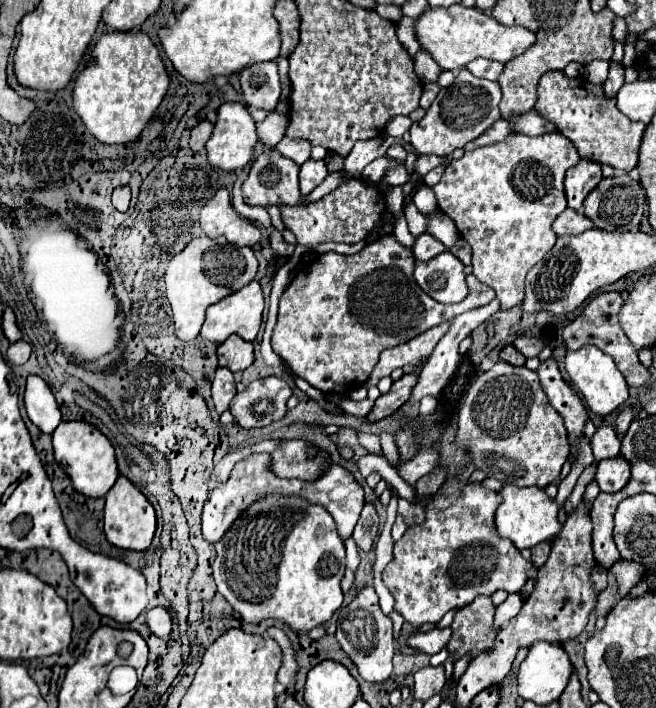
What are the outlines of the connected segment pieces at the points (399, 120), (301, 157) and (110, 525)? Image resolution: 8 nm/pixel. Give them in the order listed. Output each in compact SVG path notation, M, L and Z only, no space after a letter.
M399 115L399 117L395 117L393 121L389 121L385 133L391 135L391 137L403 137L403 133L409 131L411 123L413 123L413 121L411 121L409 117L401 117L401 115Z
M283 137L283 139L275 145L275 149L277 149L283 157L295 161L297 165L303 165L303 163L311 157L311 143L305 141L305 139L289 139L289 137Z
M119 477L115 487L107 493L105 503L105 537L109 543L121 549L131 551L147 551L155 535L155 511L153 505L147 501L147 497L127 479Z

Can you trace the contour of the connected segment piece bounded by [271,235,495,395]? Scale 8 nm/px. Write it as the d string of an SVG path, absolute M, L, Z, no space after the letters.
M393 235L381 237L371 245L365 245L355 255L339 255L339 253L325 253L315 261L307 263L299 269L281 295L279 301L279 317L273 329L273 351L283 357L295 375L303 377L315 389L327 395L349 395L357 387L361 387L373 367L377 365L379 353L387 347L401 345L419 333L439 325L441 321L451 321L455 315L471 311L489 303L495 297L495 291L481 283L477 277L470 274L466 277L469 294L461 303L455 305L441 305L431 299L413 279L415 257L413 251L399 245Z

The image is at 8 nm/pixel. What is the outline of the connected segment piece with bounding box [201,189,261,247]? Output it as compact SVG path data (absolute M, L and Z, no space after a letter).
M219 189L201 209L201 227L207 237L217 239L225 237L229 243L247 245L253 247L261 233L259 229L249 221L243 219L231 205L231 195L227 189Z

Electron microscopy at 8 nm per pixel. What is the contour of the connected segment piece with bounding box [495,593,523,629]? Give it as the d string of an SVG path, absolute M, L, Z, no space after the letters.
M511 593L511 595L507 597L507 601L497 607L497 613L495 613L495 615L497 615L499 619L495 619L495 629L505 627L505 625L521 611L521 605L523 605L521 597L519 597L517 593Z

